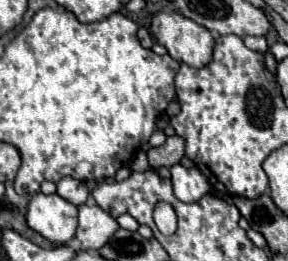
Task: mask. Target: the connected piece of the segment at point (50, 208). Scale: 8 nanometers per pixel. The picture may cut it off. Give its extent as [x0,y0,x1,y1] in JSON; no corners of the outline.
[27,192,77,244]

